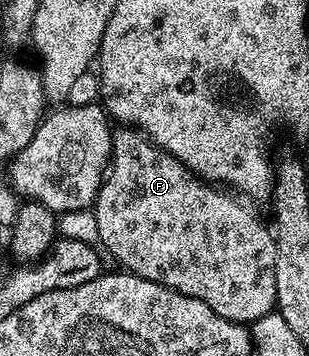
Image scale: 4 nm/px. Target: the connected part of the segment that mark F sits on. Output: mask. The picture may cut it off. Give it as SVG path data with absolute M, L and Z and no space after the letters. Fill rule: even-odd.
M120 126L113 131L112 159L108 162L108 170L104 173L104 181L98 190L94 205L96 221L98 222L99 247L105 253L108 251L120 263L120 266L123 266L132 275L141 276L150 282L158 282L175 292L198 298L198 302L206 302L206 306L210 306L210 310L214 310L214 314L232 320L235 324L245 326L261 320L264 316L269 316L276 308L276 238L273 229L269 225L267 228L263 218L251 207L255 208L251 203L241 199L239 195L233 194L215 183L200 179L182 161L171 156L169 152L162 151L159 146L152 143L143 132L131 126Z

